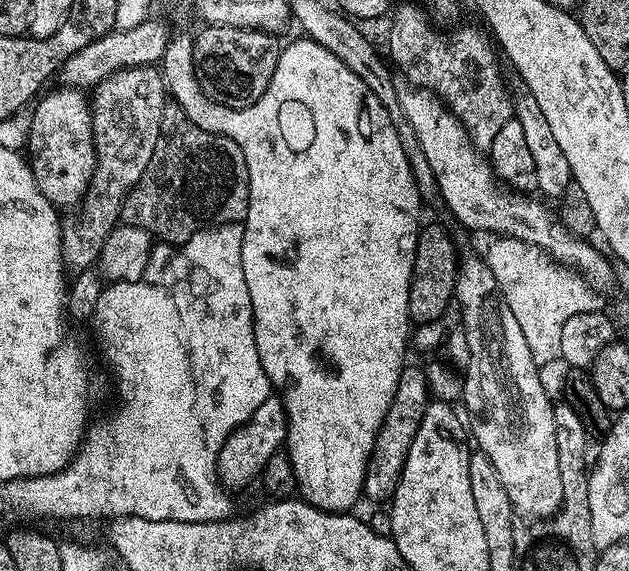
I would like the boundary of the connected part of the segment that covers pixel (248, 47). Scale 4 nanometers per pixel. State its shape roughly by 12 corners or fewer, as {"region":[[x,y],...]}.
{"region":[[207,26],[195,75],[215,102],[252,106],[281,49],[264,30]]}

